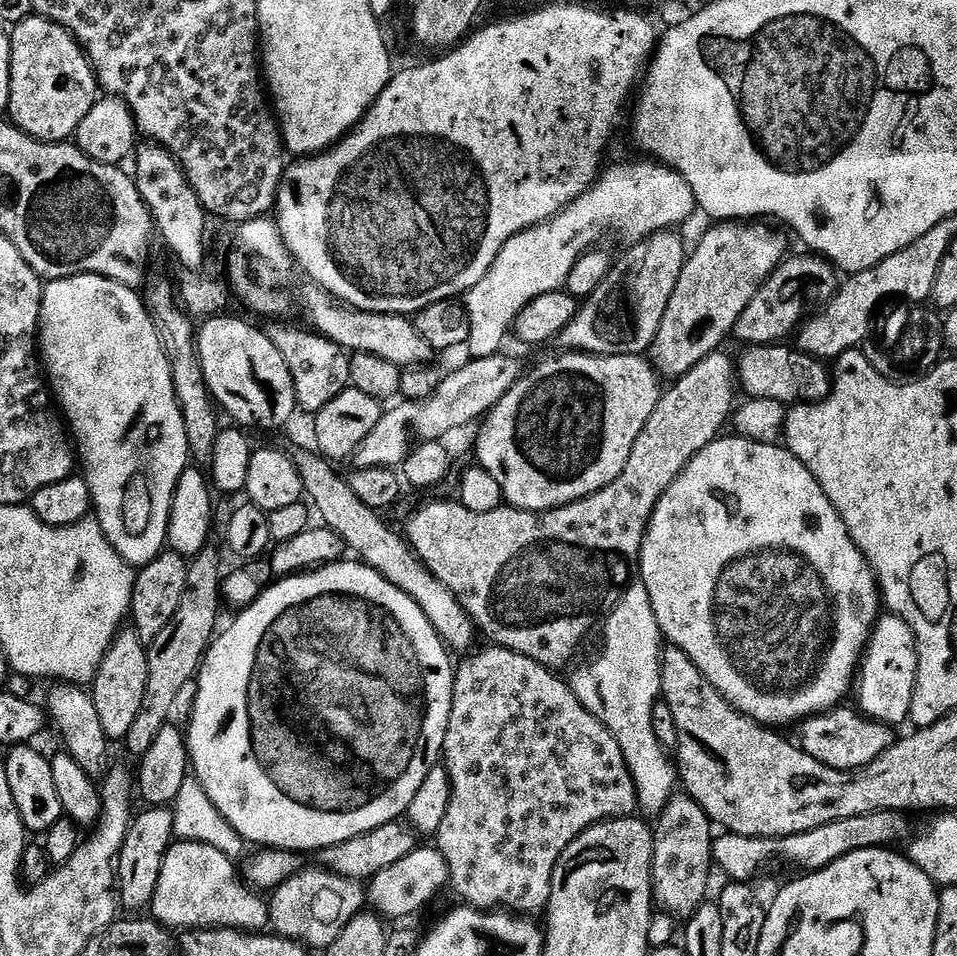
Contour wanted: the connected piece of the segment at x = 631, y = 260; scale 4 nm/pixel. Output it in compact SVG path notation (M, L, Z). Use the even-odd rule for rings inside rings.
M676 230L659 232L657 236L649 237L642 244L631 245L617 266L615 263L615 273L617 270L624 278L624 292L628 295L629 302L640 303L628 312L629 318L636 320L636 324L616 324L612 330L608 330L608 324L604 320L597 324L604 302L603 291L597 290L583 301L583 311L577 313L572 324L562 330L558 337L561 349L583 352L585 356L639 356L647 353L658 334L658 324L664 313L663 307L660 306L668 303L668 295L674 290L686 259L686 248L684 252L684 240L680 234ZM596 324L592 333L592 326Z

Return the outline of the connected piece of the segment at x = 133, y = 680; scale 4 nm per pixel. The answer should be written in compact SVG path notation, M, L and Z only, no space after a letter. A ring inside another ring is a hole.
M124 628L117 633L108 648L92 683L92 701L101 719L102 730L109 741L123 741L136 719L142 704L147 682L147 649L137 637L135 629Z

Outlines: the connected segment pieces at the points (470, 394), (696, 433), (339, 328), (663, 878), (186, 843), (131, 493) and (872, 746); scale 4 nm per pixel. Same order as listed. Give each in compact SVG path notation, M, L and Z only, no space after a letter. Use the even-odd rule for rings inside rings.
M505 354L469 359L465 368L441 379L435 392L424 400L405 399L402 404L393 403L392 409L380 417L378 426L358 446L354 457L356 468L392 468L403 465L404 459L417 442L443 441L455 428L475 425L488 415L490 409L514 387L522 375L522 367ZM477 419L477 420L476 420ZM476 420L476 421L475 421Z
M724 350L712 352L673 384L676 385L669 392L667 389L661 395L658 406L654 406L654 414L650 414L650 422L646 422L642 434L638 434L622 474L602 490L575 500L572 512L566 512L566 522L568 516L588 522L592 528L592 540L600 538L598 534L604 532L604 542L608 534L608 546L640 546L648 521L652 519L652 512L664 491L699 452L706 450L706 446L725 431L724 424L726 428L734 411L733 357L728 357Z
M312 290L308 296L308 320L313 329L349 353L365 352L397 364L401 370L427 365L434 356L431 346L418 334L415 323L402 316L383 316L377 312L357 312L341 306L326 292Z
M687 794L673 795L655 821L652 841L652 898L661 913L687 918L705 903L708 875L714 872L713 839L714 825L700 803Z
M180 840L173 843L164 855L158 886L150 905L151 915L165 929L179 930L239 930L249 934L259 933L269 927L268 904L260 901L257 893L242 879L237 865L222 851L198 841Z
M83 272L80 276L67 276L61 280L49 280L44 284L44 297L40 303L40 327L38 329L38 356L42 361L43 371L47 374L55 403L60 403L59 411L74 437L74 448L78 453L78 464L84 467L82 479L88 484L92 495L94 518L102 526L110 546L123 560L133 566L149 564L152 559L165 551L168 542L168 523L174 494L185 468L190 464L186 428L182 422L182 410L176 401L176 391L172 381L170 362L158 342L158 334L150 314L144 308L141 293L136 288L114 282L105 276L95 276L93 272Z
M837 707L803 721L799 725L798 744L806 754L810 754L810 758L818 762L843 772L854 772L873 764L885 750L892 747L894 735L889 725L881 724L879 720L869 720L867 716L844 707Z

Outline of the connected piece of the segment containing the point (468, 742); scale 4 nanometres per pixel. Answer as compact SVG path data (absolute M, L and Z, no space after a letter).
M484 646L481 652L473 651L471 654L465 655L464 660L455 665L454 675L452 677L452 709L450 710L450 718L448 719L448 729L444 735L444 751L442 753L442 767L448 773L448 785L450 787L449 802L446 806L446 816L442 818L442 826L436 831L434 837L434 847L440 852L446 866L448 867L448 884L458 895L461 896L463 903L469 908L477 910L507 910L512 914L519 914L524 918L535 917L535 912L543 913L548 907L548 899L550 898L550 890L552 889L552 875L554 874L554 866L558 862L558 858L566 850L566 846L570 846L570 842L574 842L579 836L591 828L593 824L600 823L601 820L622 820L632 818L637 815L638 805L636 803L636 788L633 786L632 776L628 773L628 767L623 756L620 755L620 747L612 735L604 728L598 718L594 718L584 709L580 699L576 697L576 693L572 691L567 683L564 684L559 680L557 673L549 668L544 668L538 662L534 662L532 658L526 658L522 654L512 652L508 648L497 648L495 646Z

